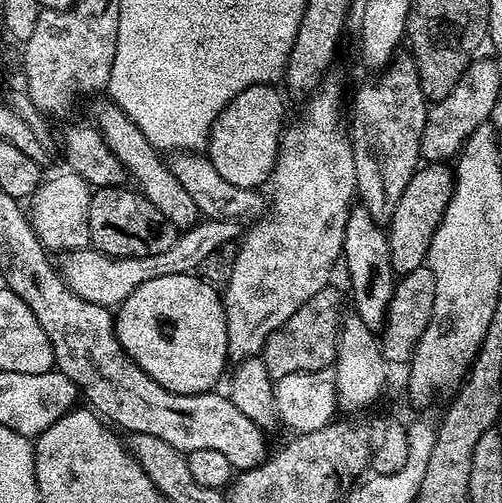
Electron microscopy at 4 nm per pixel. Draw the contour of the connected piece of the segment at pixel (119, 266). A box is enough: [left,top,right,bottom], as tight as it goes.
[57,219,240,307]

